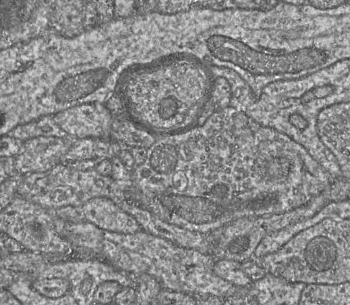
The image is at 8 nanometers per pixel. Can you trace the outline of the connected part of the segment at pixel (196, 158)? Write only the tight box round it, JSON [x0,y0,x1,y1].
[17,106,332,233]

